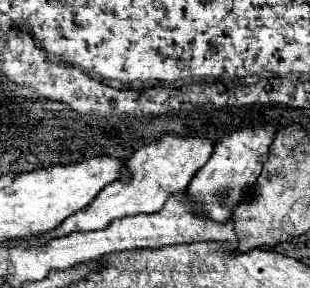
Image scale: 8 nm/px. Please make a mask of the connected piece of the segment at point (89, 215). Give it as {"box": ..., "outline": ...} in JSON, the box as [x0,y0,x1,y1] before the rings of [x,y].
{"box":[34,136,214,244],"outline":[[[162,136],[156,142],[142,146],[126,162],[126,166],[132,172],[130,182],[108,184],[86,210],[76,212],[74,216],[66,218],[62,222],[62,226],[58,226],[56,230],[36,238],[34,244],[38,244],[38,242],[42,244],[42,242],[48,242],[48,240],[58,238],[62,234],[70,234],[70,232],[102,230],[116,218],[134,216],[134,214],[142,214],[142,212],[146,212],[146,214],[158,212],[164,206],[168,196],[172,196],[174,192],[186,190],[186,186],[190,184],[190,178],[194,178],[194,174],[204,166],[204,162],[210,160],[212,152],[214,152],[214,142],[208,140],[208,138],[200,138],[200,136]]]}

